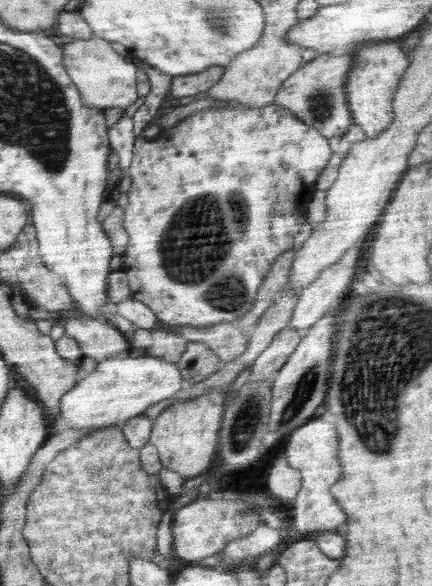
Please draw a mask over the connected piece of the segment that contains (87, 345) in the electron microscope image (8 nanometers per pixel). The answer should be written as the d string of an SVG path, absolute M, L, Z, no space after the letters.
M77 313L64 321L66 334L76 338L84 357L104 362L116 356L125 356L128 339L109 322L102 322L86 314Z

